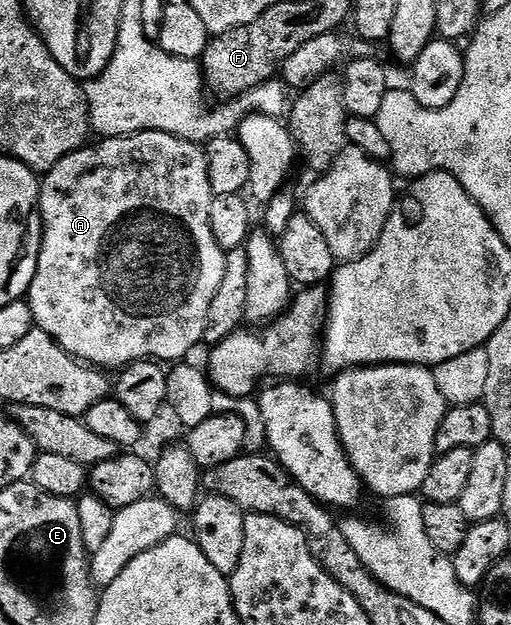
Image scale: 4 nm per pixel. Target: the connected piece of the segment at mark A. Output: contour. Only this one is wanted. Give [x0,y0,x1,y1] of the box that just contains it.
[28,130,226,368]

